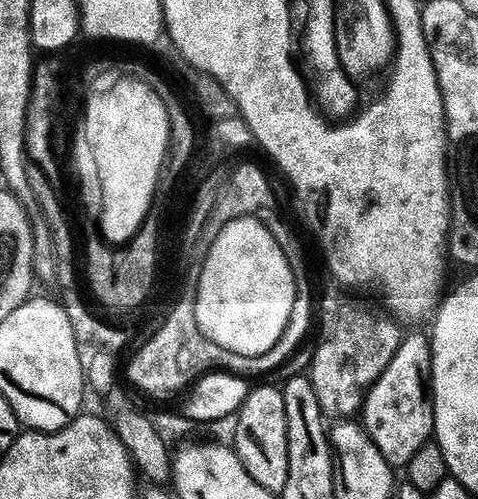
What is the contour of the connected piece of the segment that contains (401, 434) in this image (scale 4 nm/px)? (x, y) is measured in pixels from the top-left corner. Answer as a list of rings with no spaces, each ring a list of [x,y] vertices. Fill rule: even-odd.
[[[406,335],[401,341],[395,358],[391,358],[391,366],[383,370],[381,377],[376,380],[365,394],[363,409],[363,427],[370,438],[379,446],[383,458],[394,470],[408,469],[411,458],[423,450],[423,446],[430,443],[437,426],[437,414],[433,402],[433,346],[428,335]]]

